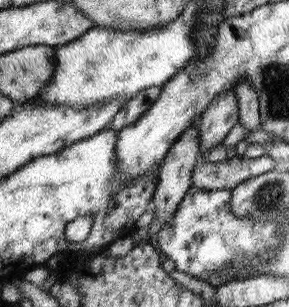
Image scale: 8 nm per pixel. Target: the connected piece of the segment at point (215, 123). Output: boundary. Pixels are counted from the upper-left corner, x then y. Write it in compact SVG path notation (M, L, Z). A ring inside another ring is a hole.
M233 87L232 91L218 95L202 111L198 121L200 154L206 154L213 146L222 143L238 122L238 99Z

